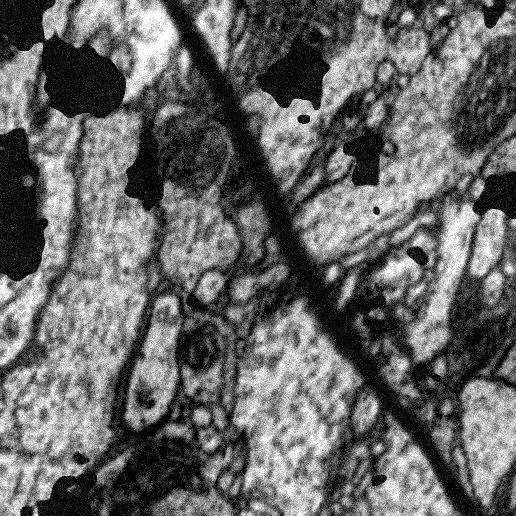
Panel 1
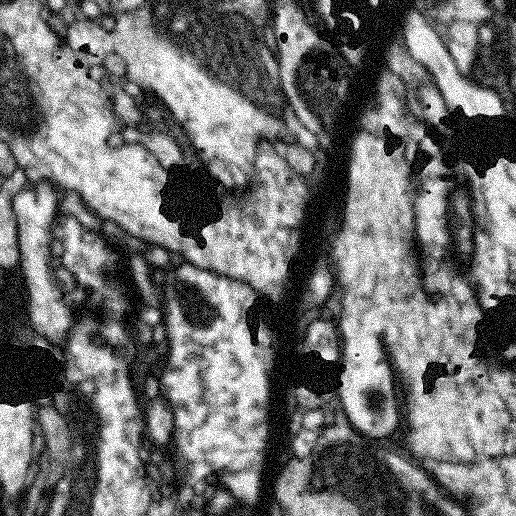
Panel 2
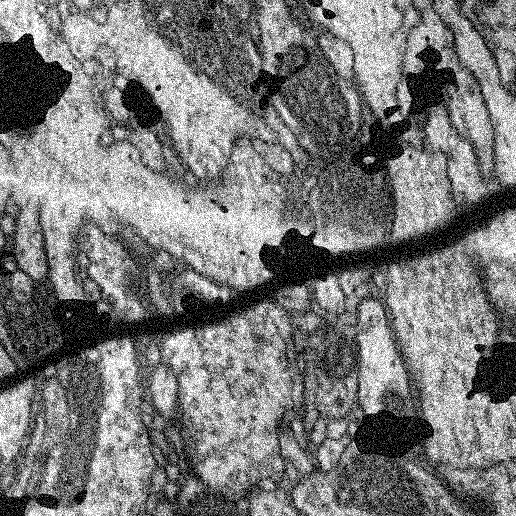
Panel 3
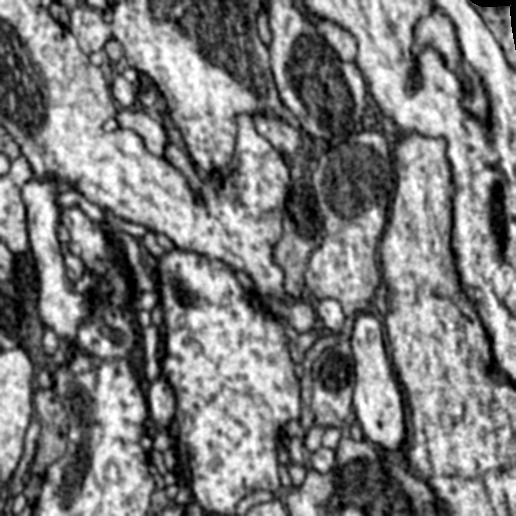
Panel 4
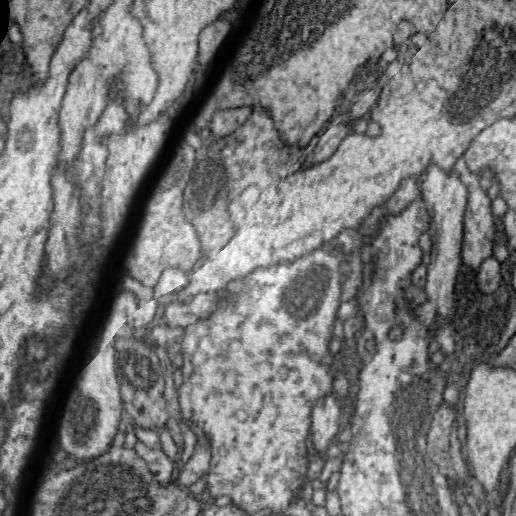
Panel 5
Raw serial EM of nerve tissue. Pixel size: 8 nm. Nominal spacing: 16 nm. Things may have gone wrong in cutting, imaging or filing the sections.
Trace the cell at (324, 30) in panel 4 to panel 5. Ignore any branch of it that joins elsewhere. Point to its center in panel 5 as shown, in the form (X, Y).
(213, 37)

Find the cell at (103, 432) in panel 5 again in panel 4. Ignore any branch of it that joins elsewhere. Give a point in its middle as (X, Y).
(379, 407)

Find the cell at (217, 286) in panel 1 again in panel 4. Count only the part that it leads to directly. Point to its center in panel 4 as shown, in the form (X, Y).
(329, 310)

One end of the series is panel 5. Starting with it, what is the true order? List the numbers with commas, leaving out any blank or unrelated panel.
5, 3, 2, 1, 4

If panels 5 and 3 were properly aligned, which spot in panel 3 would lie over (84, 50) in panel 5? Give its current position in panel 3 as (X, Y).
(464, 57)

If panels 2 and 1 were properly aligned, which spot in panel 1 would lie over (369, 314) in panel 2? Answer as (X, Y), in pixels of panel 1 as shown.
(120, 289)

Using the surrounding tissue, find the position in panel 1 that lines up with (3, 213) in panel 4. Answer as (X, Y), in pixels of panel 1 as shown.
(496, 234)

